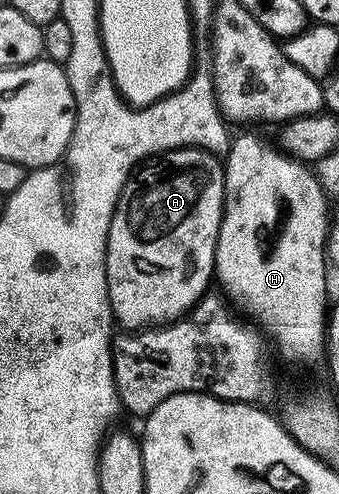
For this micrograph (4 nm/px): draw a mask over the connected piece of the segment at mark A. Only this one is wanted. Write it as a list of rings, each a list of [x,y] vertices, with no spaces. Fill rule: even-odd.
[[[184,147],[183,149],[170,149],[167,153],[156,153],[153,157],[146,158],[130,174],[124,187],[118,193],[118,202],[112,215],[112,223],[106,240],[106,282],[108,283],[108,299],[110,310],[114,312],[114,320],[123,330],[137,331],[152,325],[169,325],[180,317],[186,316],[190,308],[201,299],[211,288],[214,277],[214,256],[216,243],[220,235],[222,212],[226,202],[226,166],[223,158],[217,153],[210,153],[207,149]]]

